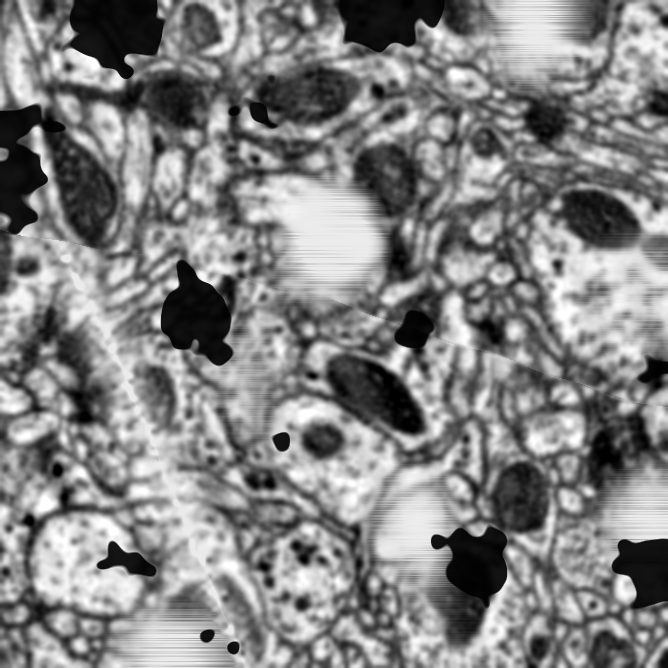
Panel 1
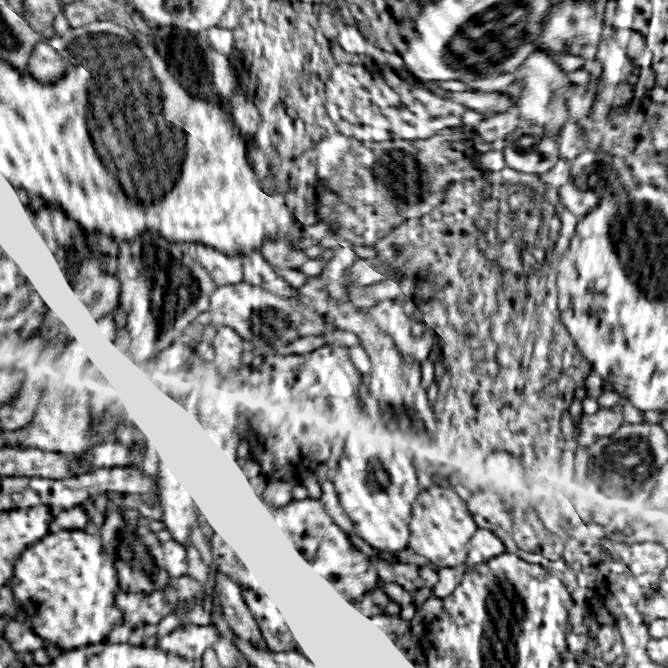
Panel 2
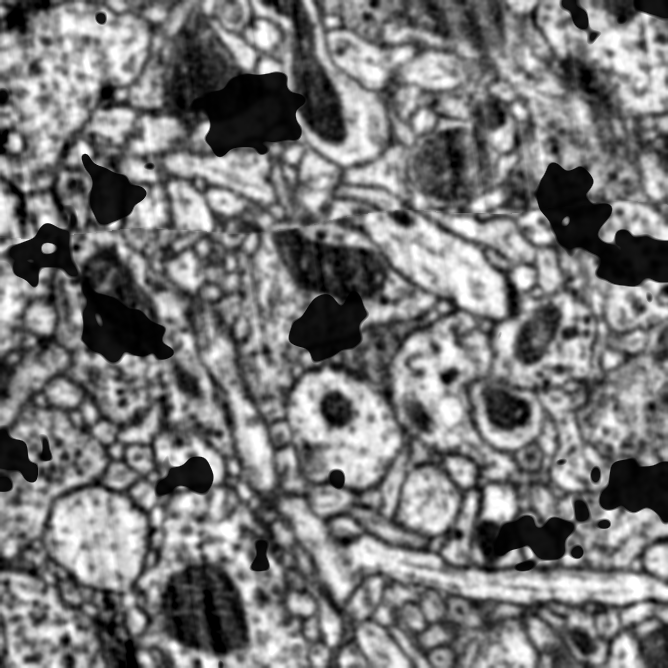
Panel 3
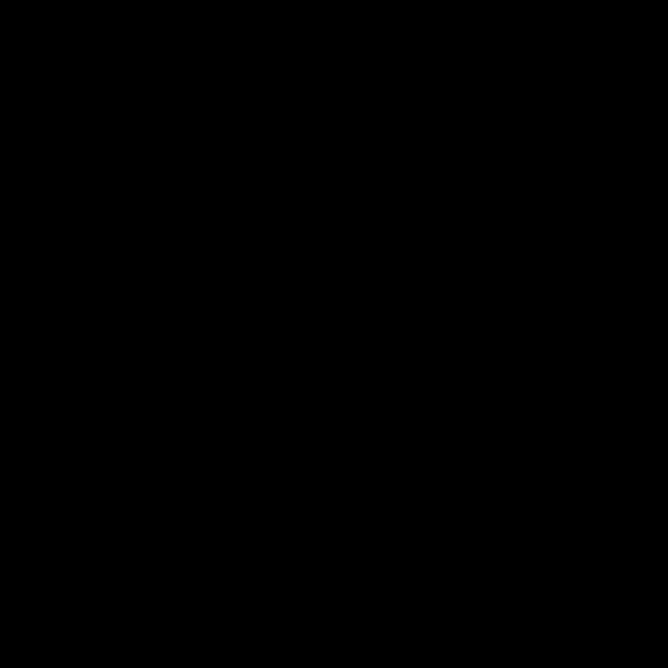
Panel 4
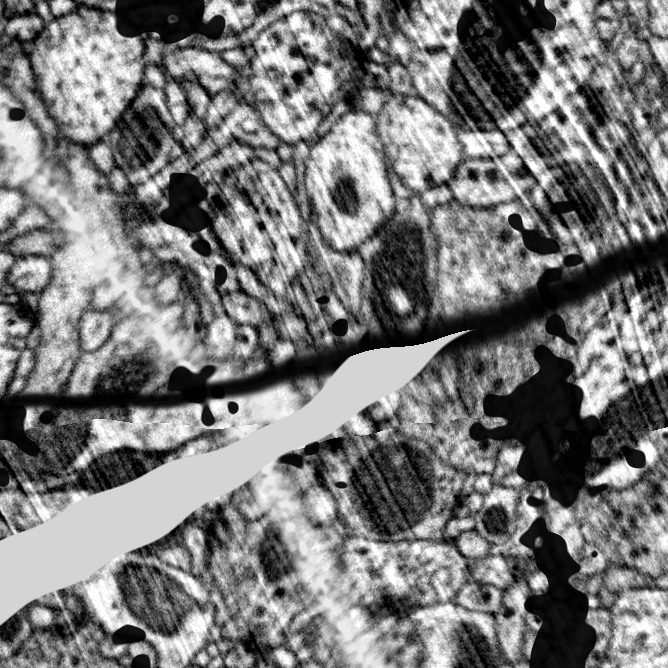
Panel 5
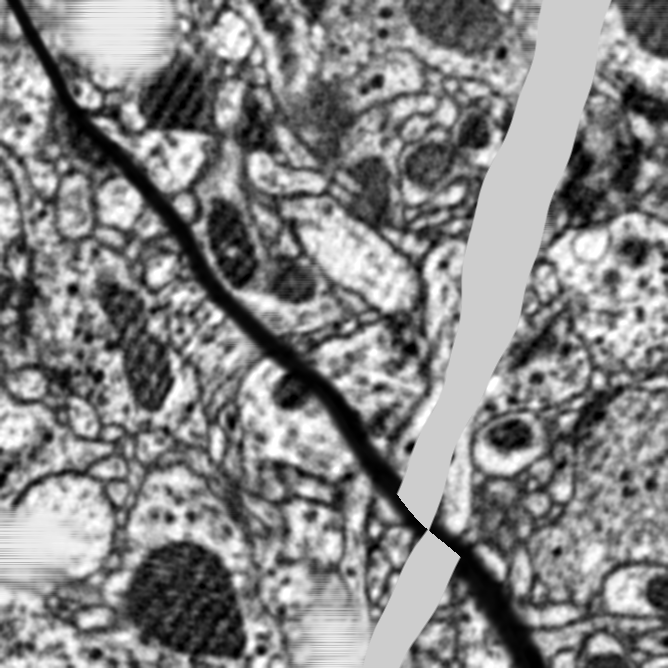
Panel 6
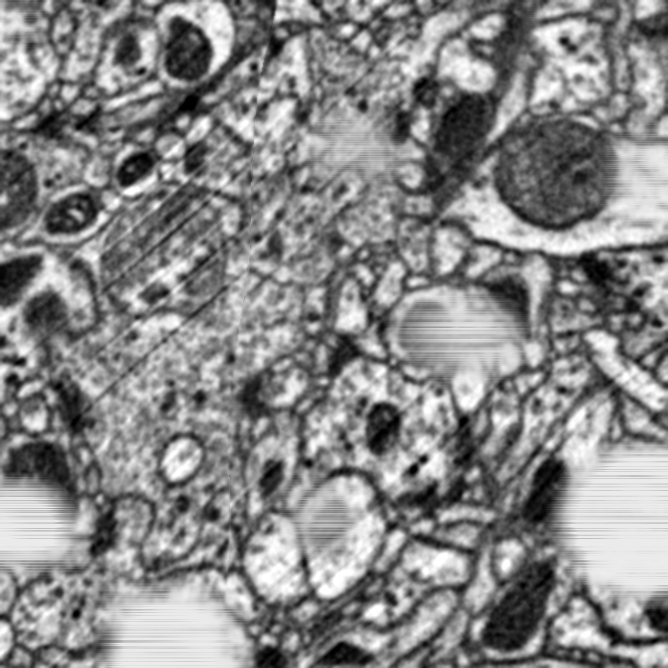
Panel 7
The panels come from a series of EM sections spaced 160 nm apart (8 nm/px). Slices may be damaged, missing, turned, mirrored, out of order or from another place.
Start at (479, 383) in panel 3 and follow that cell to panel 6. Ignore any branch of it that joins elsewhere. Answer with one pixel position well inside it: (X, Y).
(508, 445)

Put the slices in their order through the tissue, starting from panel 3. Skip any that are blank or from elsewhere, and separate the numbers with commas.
3, 6, 1, 5, 2, 7

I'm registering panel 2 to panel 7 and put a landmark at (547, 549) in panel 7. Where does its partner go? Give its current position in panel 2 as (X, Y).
(143, 553)

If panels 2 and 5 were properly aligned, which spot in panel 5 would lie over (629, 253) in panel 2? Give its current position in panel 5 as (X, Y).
(649, 391)

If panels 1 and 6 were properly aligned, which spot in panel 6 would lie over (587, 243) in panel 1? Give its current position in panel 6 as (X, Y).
(614, 279)

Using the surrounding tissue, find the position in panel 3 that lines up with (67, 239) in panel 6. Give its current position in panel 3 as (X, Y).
(99, 258)

